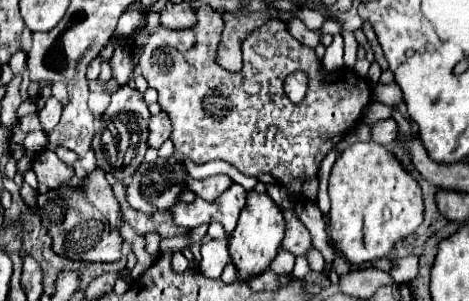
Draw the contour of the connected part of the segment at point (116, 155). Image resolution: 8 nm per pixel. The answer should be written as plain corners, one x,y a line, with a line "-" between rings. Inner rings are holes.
122,85
112,93
112,101
108,109
104,111
104,129
98,135
100,139
92,143
92,149
96,151
96,165
104,171
112,169
138,169
138,165
144,161
144,153
148,149
148,121
150,121
150,111
148,103
144,101
144,95
132,87
132,85

